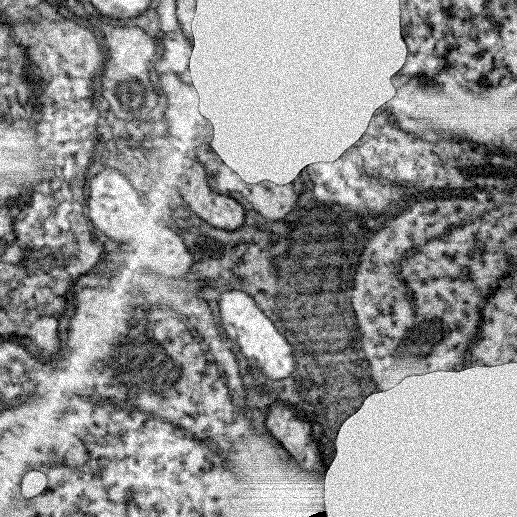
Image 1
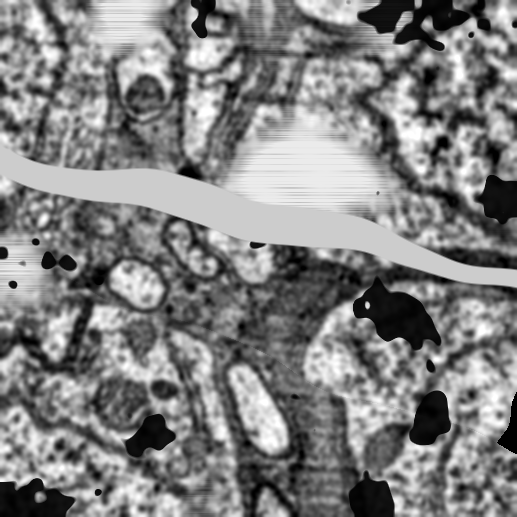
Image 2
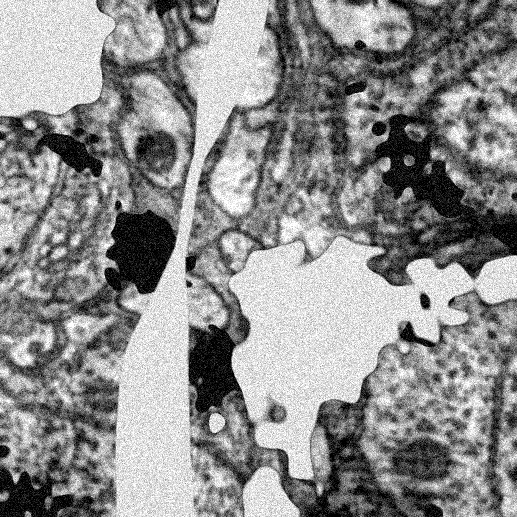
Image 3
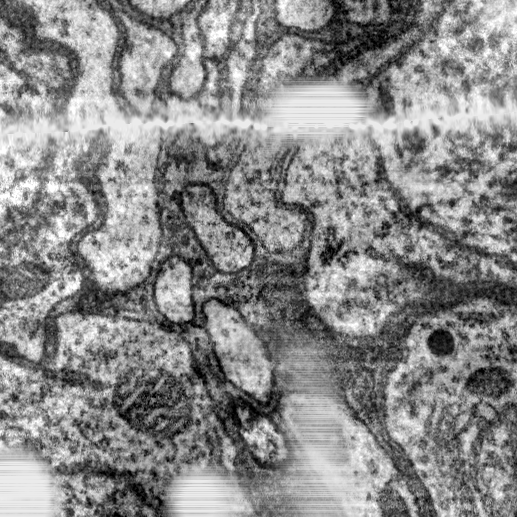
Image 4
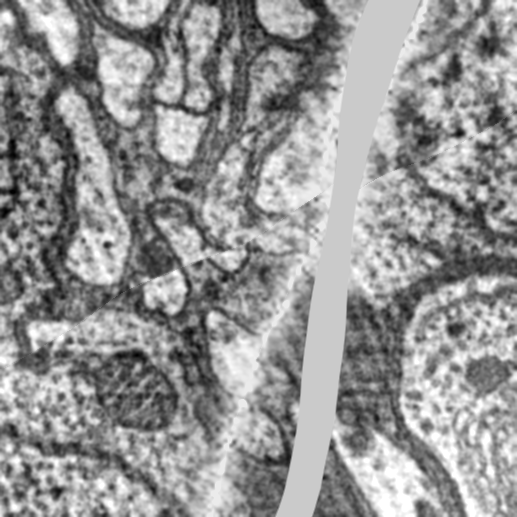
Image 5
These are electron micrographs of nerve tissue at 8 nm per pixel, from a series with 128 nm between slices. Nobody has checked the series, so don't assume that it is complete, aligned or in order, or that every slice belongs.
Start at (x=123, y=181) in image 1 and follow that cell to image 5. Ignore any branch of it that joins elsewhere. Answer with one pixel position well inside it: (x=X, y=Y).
(x=94, y=256)

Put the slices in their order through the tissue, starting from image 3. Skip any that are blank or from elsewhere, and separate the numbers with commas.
3, 2, 1, 5, 4

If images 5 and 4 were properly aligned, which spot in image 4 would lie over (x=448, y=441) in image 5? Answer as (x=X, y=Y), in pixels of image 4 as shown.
(x=424, y=448)

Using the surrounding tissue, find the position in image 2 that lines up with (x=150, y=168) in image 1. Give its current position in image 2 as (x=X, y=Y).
(x=145, y=160)

